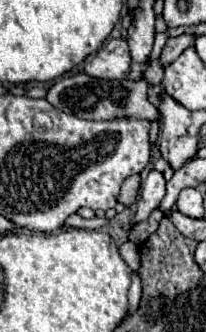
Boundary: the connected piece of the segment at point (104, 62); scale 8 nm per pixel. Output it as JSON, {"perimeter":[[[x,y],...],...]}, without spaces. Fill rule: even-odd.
{"perimeter":[[[123,38],[109,40],[101,46],[91,62],[85,64],[85,72],[93,78],[123,80],[129,74],[129,46]]]}

